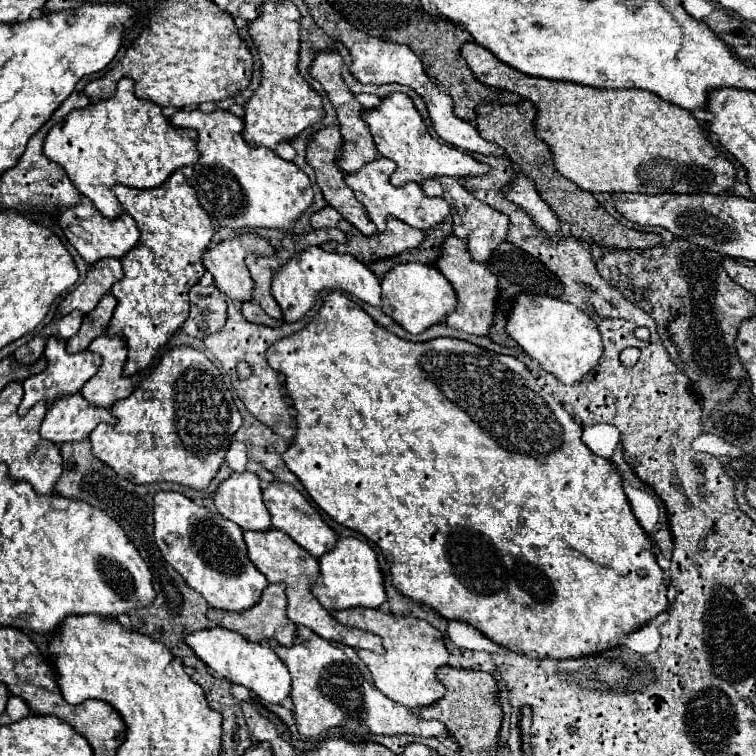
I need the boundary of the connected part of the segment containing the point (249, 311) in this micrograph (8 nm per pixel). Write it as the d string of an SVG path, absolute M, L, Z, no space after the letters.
M254 300L242 302L242 314L244 314L244 318L248 318L250 322L256 322L256 324L266 324L266 326L278 326L278 324L282 324L282 322L270 318L260 306L254 304Z

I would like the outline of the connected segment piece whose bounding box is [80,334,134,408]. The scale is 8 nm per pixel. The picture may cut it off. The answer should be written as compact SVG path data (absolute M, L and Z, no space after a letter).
M102 334L96 340L92 340L88 350L98 352L104 358L104 362L100 370L80 390L82 396L90 404L96 404L102 408L110 408L116 400L128 398L128 394L134 390L134 384L122 372L128 356L124 338Z

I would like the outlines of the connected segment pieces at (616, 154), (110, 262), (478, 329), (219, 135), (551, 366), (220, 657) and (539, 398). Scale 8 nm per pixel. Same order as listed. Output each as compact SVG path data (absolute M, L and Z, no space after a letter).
M466 42L460 54L482 84L514 92L536 104L536 138L548 144L556 170L582 190L720 194L734 184L734 164L706 138L704 124L690 110L674 106L648 90L606 90L532 78L500 62L476 42Z
M116 258L98 260L88 268L86 280L72 290L58 306L60 314L70 314L72 310L80 310L84 314L92 312L98 304L98 300L110 292L112 284L116 284L122 278L122 264Z
M450 234L444 244L442 252L436 260L436 268L446 276L446 280L452 284L456 292L458 306L454 308L452 314L446 316L446 324L458 330L464 330L474 336L486 336L488 328L492 326L492 316L494 316L494 300L498 294L498 280L496 276L480 262L472 260L468 250L466 250L466 240L460 240L458 236Z
M178 110L170 122L176 128L194 128L198 132L198 164L188 184L196 190L202 208L220 226L240 230L246 226L258 228L288 228L312 204L312 186L308 176L294 164L282 160L274 150L252 146L242 138L244 122L228 110L202 112Z
M520 294L508 314L506 332L524 352L536 358L544 370L552 372L564 384L574 384L592 372L604 350L594 320L576 306L552 296Z
M220 626L196 630L184 638L184 642L194 650L194 654L208 664L214 672L232 684L242 684L266 702L280 704L290 694L290 672L282 660L268 648L268 644L254 644L244 640L238 632L224 630Z
M330 292L318 314L306 328L272 344L266 352L268 364L284 376L284 386L296 408L296 436L282 454L284 464L298 476L312 500L338 524L344 524L368 540L374 540L390 564L392 584L398 592L414 602L428 604L446 620L464 620L478 628L498 646L520 648L536 658L576 660L614 648L618 638L644 626L650 618L666 612L668 586L664 572L652 556L650 538L638 524L628 498L622 490L622 478L612 470L610 462L596 456L582 442L582 426L562 408L562 404L546 394L524 362L514 356L496 354L458 338L434 338L428 342L408 342L386 328L378 326L356 302L346 294Z

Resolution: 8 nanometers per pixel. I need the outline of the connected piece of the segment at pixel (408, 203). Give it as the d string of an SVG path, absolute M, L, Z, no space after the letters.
M376 158L372 162L364 164L364 168L360 168L360 172L344 174L346 184L352 188L354 196L364 204L370 220L376 224L376 228L380 232L386 230L386 216L394 216L394 218L406 222L408 226L414 226L420 230L428 230L428 228L440 224L450 214L450 206L442 198L424 196L422 188L416 182L404 184L404 186L392 186L388 178L394 170L396 170L396 164L392 160Z

